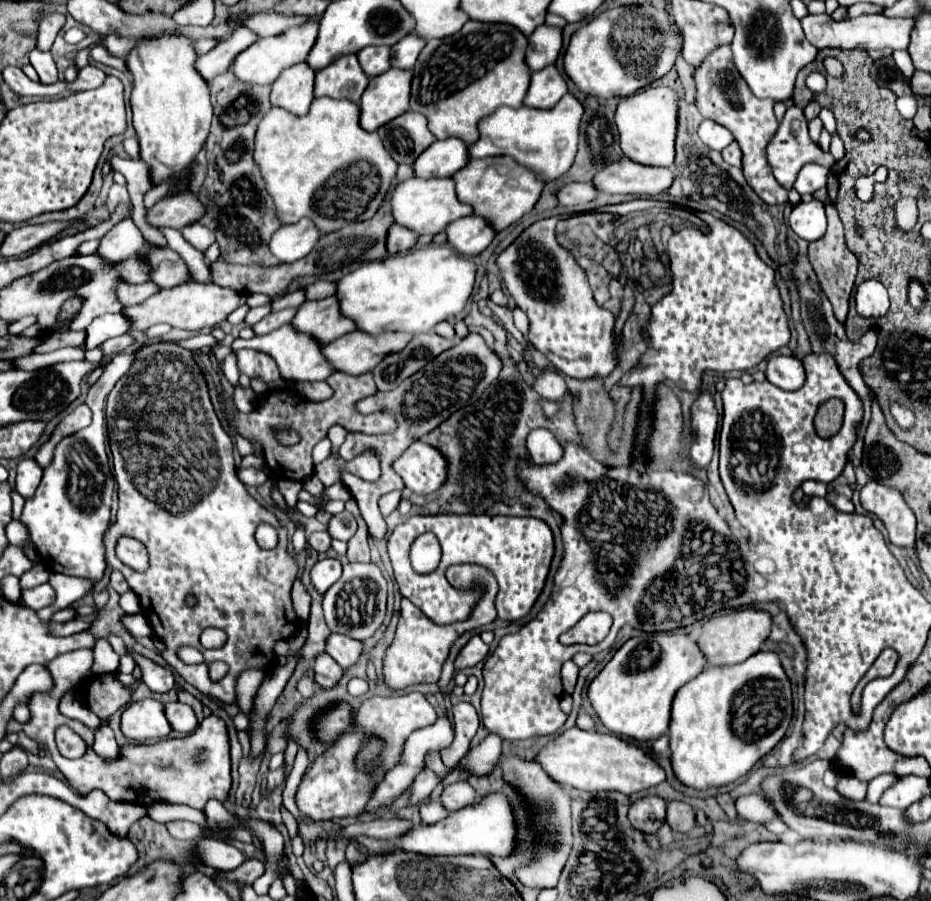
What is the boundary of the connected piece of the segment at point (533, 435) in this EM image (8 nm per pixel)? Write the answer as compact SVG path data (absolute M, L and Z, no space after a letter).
M540 427L528 433L526 437L526 447L530 453L530 459L538 465L546 465L556 461L562 455L562 445L556 441L552 431Z

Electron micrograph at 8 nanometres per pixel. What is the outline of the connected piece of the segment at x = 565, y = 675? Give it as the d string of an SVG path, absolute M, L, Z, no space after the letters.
M564 663L562 665L562 685L565 694L572 695L574 691L574 685L576 685L576 679L578 679L578 665L574 663Z

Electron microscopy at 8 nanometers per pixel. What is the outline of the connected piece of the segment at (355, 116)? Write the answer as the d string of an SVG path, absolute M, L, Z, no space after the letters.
M318 97L312 101L312 107L306 115L298 117L298 115L290 115L290 111L284 111L280 107L274 107L268 115L264 115L264 119L260 121L258 125L258 131L256 131L256 163L260 163L260 171L264 175L264 181L268 183L268 193L272 195L274 203L276 203L276 213L280 215L280 221L282 223L296 223L300 221L302 217L308 217L312 219L320 231L324 233L332 233L332 231L338 231L340 227L348 225L348 223L354 223L354 221L366 221L366 219L372 219L372 215L378 211L380 203L384 201L384 195L388 193L388 187L390 183L394 181L396 177L396 169L398 169L398 163L388 155L388 151L384 151L384 145L380 143L380 137L378 133L368 133L360 127L360 107L358 103L352 103L348 99L330 99L330 97Z

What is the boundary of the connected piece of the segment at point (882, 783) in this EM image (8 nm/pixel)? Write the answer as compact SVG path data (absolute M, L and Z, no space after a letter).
M890 773L872 779L870 785L868 785L868 795L866 795L866 799L872 801L872 803L878 803L878 799L882 797L882 793L884 793L888 787L892 787L896 779L898 779L898 777L896 777L896 775L890 775Z

